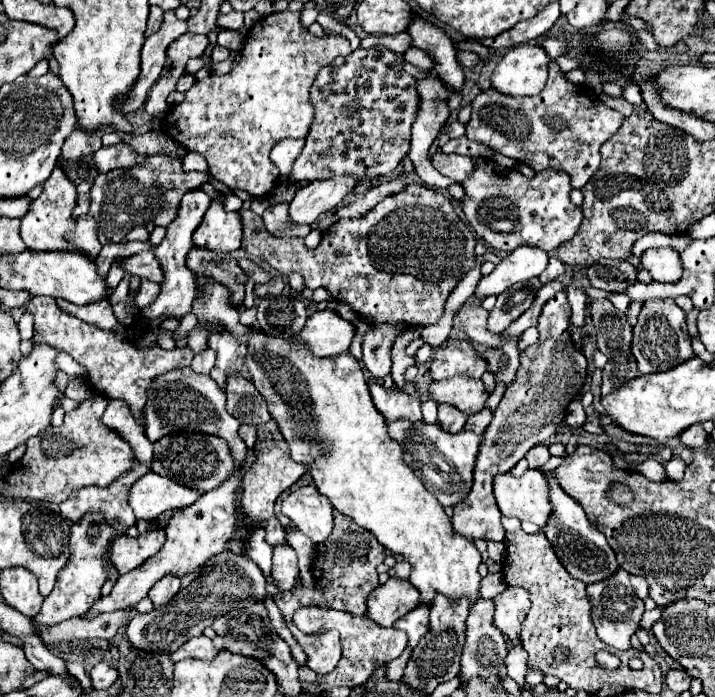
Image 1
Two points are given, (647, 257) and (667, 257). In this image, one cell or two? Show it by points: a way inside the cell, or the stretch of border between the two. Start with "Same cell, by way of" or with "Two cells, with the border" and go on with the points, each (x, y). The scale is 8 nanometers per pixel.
Same cell, by way of (657, 261)

